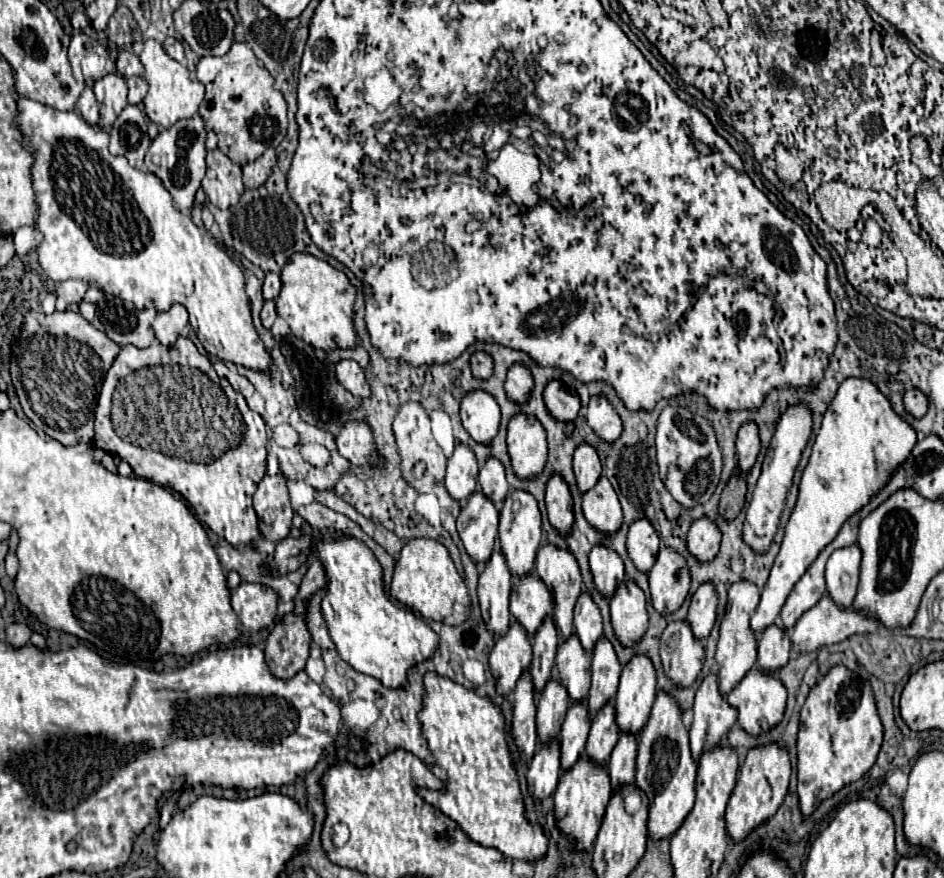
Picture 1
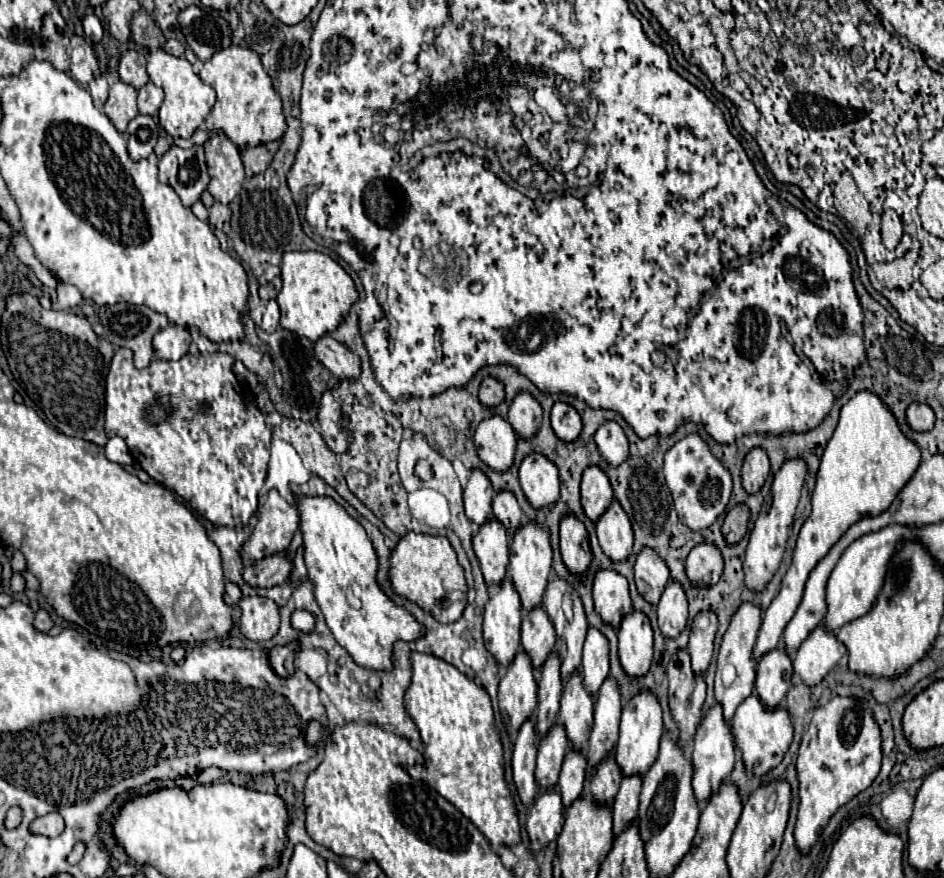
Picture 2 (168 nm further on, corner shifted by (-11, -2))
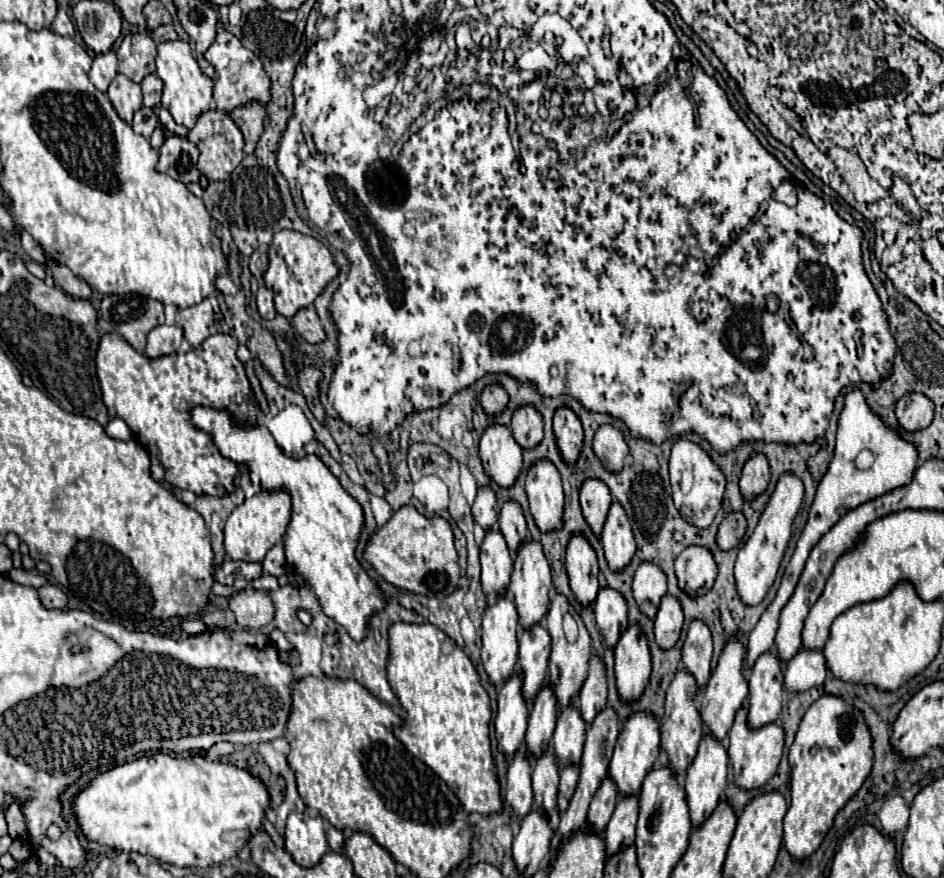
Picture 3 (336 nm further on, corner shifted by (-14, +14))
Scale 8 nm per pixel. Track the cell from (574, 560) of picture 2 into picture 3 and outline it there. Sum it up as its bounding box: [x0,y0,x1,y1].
[566,534,598,604]

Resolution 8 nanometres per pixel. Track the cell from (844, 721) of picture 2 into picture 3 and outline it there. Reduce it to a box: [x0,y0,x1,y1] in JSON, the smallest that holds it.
[784,694,874,860]

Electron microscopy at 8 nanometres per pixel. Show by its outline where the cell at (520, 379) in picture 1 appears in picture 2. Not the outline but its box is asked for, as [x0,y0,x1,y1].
[507,392,541,440]

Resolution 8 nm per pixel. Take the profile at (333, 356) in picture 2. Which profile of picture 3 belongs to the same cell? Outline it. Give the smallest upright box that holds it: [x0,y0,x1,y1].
[290,308,326,344]

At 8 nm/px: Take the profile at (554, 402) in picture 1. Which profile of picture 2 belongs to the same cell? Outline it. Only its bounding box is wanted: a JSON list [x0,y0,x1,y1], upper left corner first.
[551,402,581,442]

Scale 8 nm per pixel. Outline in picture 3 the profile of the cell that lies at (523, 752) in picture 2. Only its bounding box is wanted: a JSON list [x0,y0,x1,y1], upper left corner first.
[506,748,534,818]

